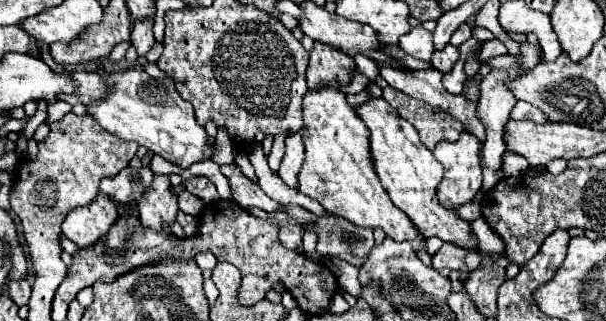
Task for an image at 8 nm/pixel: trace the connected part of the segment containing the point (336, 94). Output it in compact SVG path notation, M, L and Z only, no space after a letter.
M323 87L309 91L303 99L305 119L305 161L299 171L299 191L313 197L327 213L341 215L359 227L381 227L395 241L409 241L419 249L419 233L411 219L391 205L387 191L379 185L373 165L369 161L369 133L363 119L347 103L345 95L337 89Z

